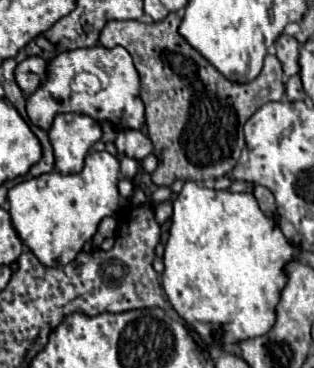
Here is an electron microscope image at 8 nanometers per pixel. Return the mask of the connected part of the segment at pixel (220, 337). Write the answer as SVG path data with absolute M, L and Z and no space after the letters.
M188 180L174 202L170 238L164 250L162 288L176 314L188 320L204 342L236 350L236 342L266 334L272 328L276 320L274 308L286 282L284 264L294 260L296 254L298 248L294 248L276 222L258 208L252 194L214 190Z

